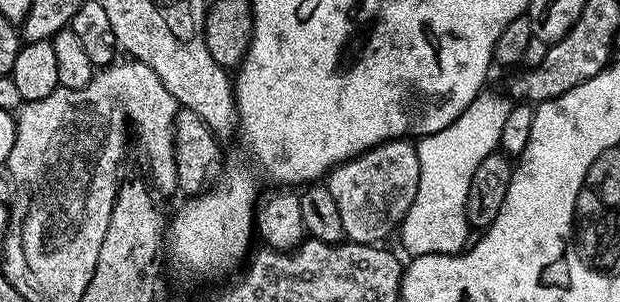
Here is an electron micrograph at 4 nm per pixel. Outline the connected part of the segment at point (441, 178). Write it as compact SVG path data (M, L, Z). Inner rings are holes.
M447 125L447 129L437 135L422 135L416 140L419 189L399 228L401 243L410 251L410 256L455 255L464 252L470 242L471 228L465 212L468 190L475 169L488 155L485 151L469 151L469 143L461 143L461 151L453 151L453 147L457 147L453 139L457 139L457 127Z

